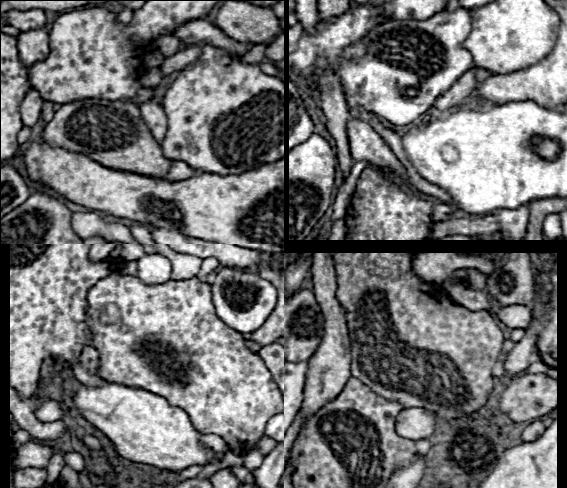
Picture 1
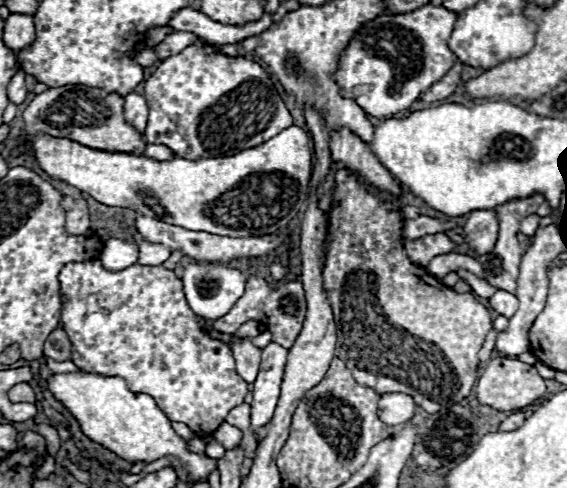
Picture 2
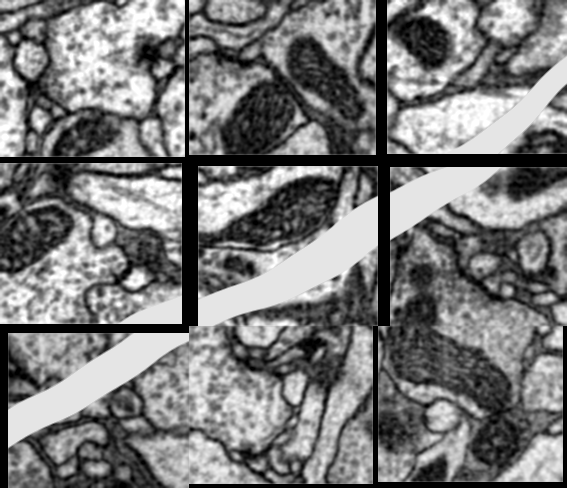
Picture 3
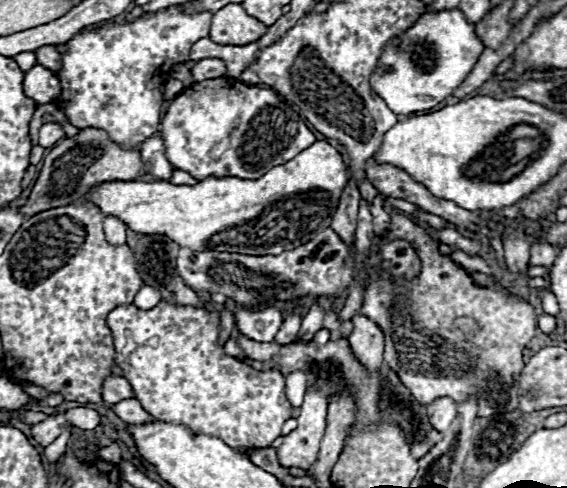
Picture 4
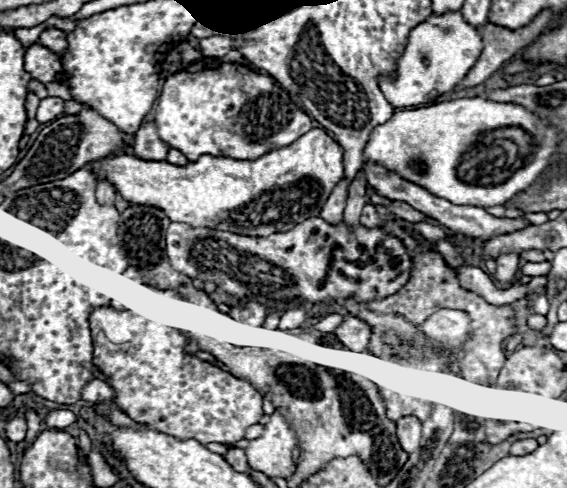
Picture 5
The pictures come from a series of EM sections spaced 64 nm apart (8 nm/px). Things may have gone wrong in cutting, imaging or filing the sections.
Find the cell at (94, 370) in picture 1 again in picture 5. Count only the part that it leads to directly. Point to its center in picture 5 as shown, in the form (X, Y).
(95, 391)

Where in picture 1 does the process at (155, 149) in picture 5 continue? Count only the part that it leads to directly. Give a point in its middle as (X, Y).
(153, 113)

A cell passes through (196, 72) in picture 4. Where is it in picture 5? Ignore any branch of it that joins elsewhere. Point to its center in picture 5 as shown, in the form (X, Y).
(365, 30)

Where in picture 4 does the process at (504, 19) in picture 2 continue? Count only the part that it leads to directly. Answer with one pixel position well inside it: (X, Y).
(493, 31)

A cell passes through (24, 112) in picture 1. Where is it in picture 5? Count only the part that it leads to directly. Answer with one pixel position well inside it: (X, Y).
(50, 109)

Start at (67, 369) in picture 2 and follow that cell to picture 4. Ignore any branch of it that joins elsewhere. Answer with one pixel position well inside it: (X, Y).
(130, 410)

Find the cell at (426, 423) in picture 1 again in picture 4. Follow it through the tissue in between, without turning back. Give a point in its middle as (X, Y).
(442, 412)

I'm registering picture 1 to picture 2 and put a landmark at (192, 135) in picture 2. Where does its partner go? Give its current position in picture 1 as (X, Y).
(210, 151)

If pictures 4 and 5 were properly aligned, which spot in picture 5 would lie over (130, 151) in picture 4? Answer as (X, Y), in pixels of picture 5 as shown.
(126, 126)

